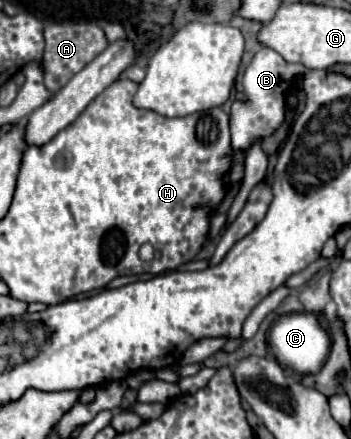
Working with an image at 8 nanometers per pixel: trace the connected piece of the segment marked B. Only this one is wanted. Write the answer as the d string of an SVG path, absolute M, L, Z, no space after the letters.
M263 46L255 54L255 58L251 60L251 64L247 66L247 70L243 74L243 88L245 88L247 102L233 102L233 110L231 110L231 146L233 146L233 150L251 148L251 144L257 138L269 136L281 126L281 122L285 118L285 92L287 92L293 76L301 74L301 72L303 72L303 66L285 62L285 58L281 58L281 54L277 54L269 46Z

